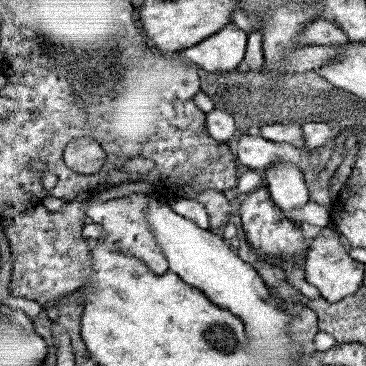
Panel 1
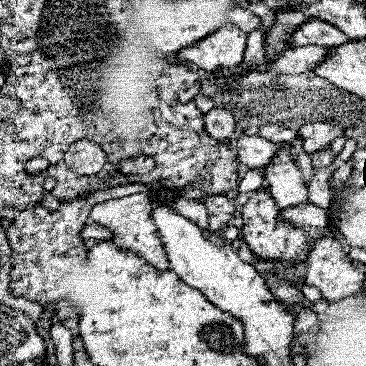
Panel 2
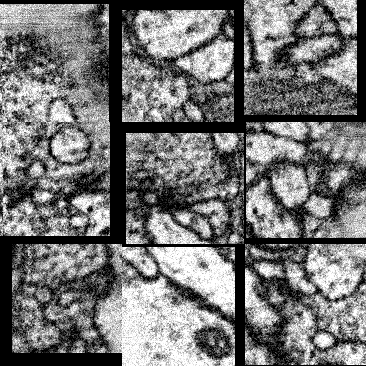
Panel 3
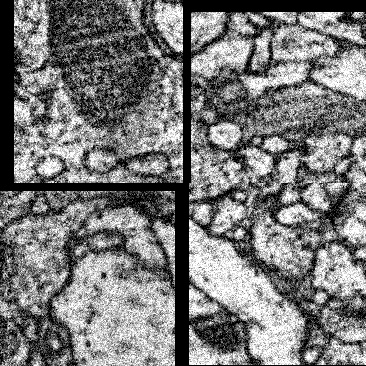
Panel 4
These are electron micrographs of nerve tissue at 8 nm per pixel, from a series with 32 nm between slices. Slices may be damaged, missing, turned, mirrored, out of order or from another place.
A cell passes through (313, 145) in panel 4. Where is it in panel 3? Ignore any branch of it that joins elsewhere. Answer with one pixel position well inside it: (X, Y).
(319, 127)

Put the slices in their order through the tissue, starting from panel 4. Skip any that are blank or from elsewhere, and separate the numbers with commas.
4, 2, 1, 3

